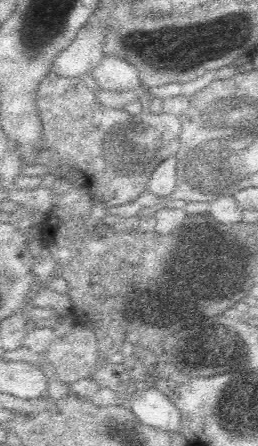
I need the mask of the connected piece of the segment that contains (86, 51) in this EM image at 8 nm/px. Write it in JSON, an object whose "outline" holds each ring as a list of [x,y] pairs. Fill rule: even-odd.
{"outline":[[[85,27],[69,45],[69,49],[65,49],[65,53],[55,59],[53,71],[61,77],[91,73],[103,59],[103,27]]]}

